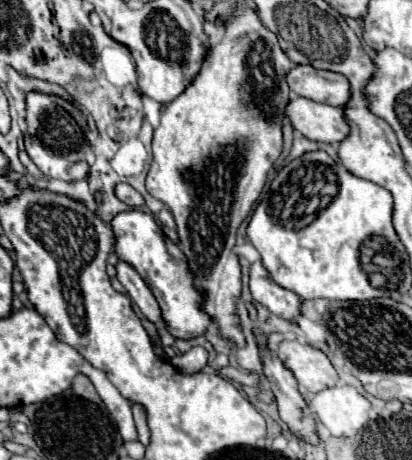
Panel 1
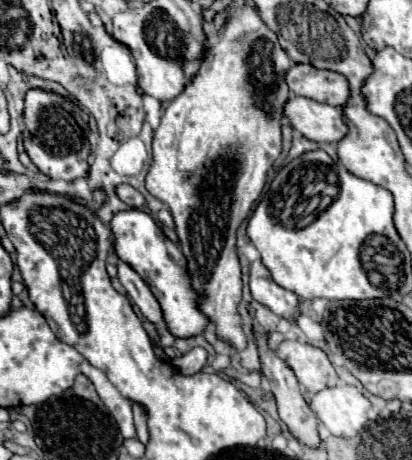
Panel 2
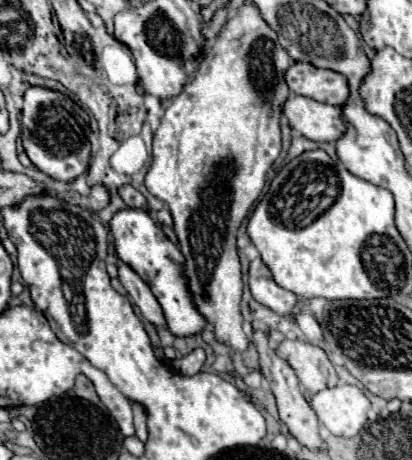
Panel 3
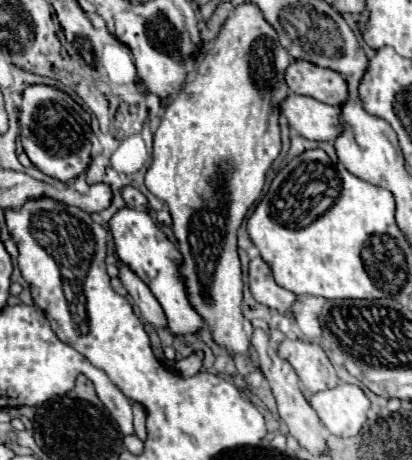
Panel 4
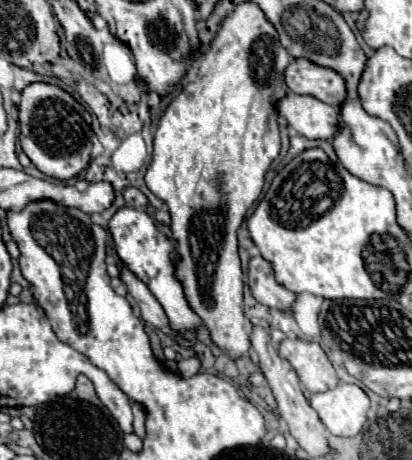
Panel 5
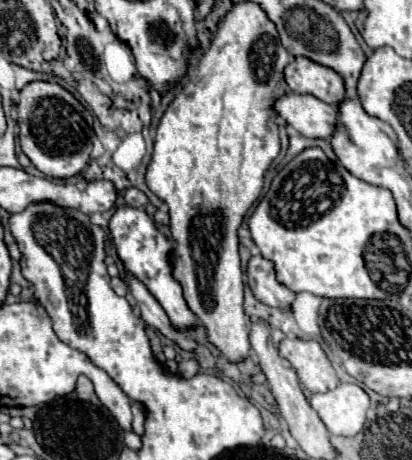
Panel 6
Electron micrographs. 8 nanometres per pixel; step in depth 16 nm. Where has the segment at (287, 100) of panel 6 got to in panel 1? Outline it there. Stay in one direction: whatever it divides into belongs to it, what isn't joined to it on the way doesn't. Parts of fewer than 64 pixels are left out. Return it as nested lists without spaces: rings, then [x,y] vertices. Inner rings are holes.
[[[292,98],[286,108],[286,116],[290,118],[294,130],[304,134],[314,142],[338,144],[348,134],[348,122],[344,118],[342,108],[334,108],[330,104],[320,104],[308,98]]]

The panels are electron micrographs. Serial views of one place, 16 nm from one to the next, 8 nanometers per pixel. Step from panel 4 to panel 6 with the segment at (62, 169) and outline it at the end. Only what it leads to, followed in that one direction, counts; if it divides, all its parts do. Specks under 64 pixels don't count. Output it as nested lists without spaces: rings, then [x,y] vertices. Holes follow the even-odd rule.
[[[34,80],[20,90],[18,102],[14,104],[20,126],[20,146],[30,162],[46,176],[70,178],[84,170],[92,150],[92,114],[86,106],[74,98],[72,92],[56,82]]]

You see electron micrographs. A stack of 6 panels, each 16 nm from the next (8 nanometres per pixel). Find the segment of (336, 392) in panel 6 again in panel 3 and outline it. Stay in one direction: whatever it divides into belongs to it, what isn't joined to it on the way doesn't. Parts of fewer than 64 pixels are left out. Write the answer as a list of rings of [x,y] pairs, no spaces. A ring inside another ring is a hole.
[[[340,384],[312,396],[310,406],[334,436],[356,436],[368,420],[370,400],[358,386]]]

